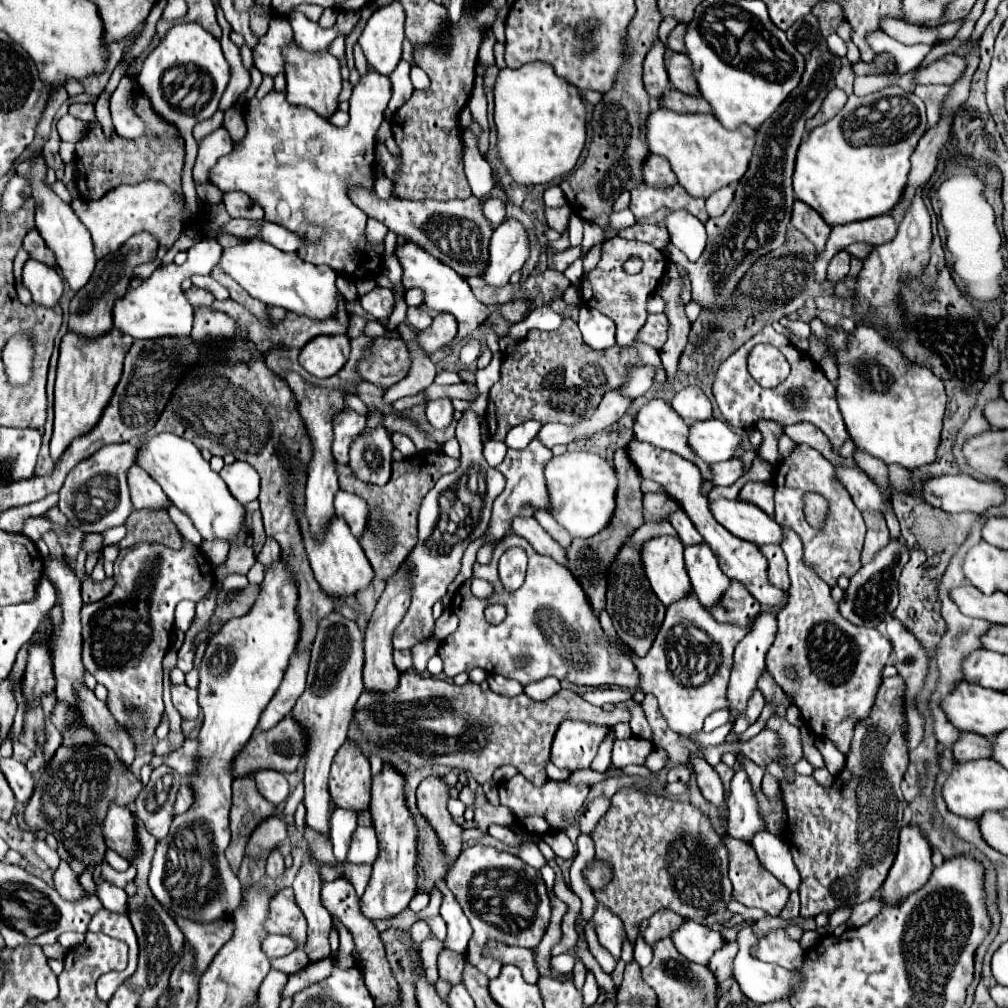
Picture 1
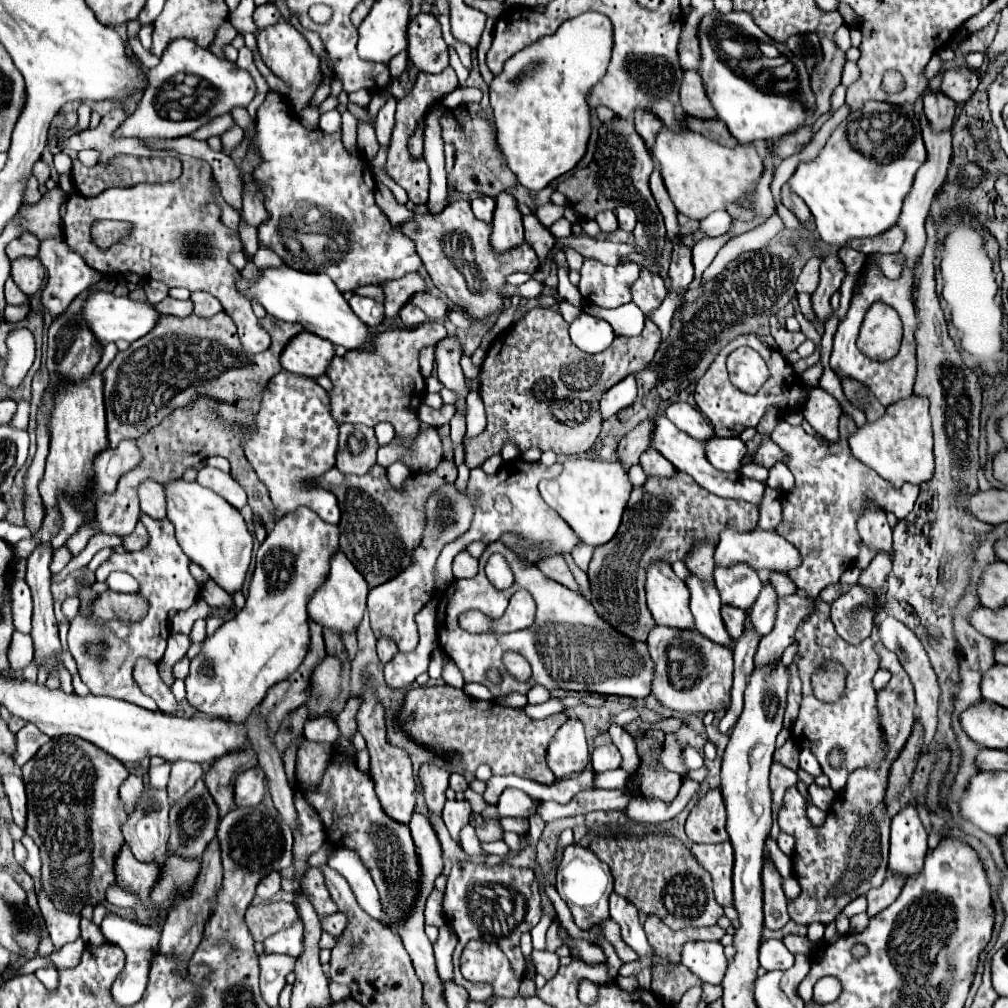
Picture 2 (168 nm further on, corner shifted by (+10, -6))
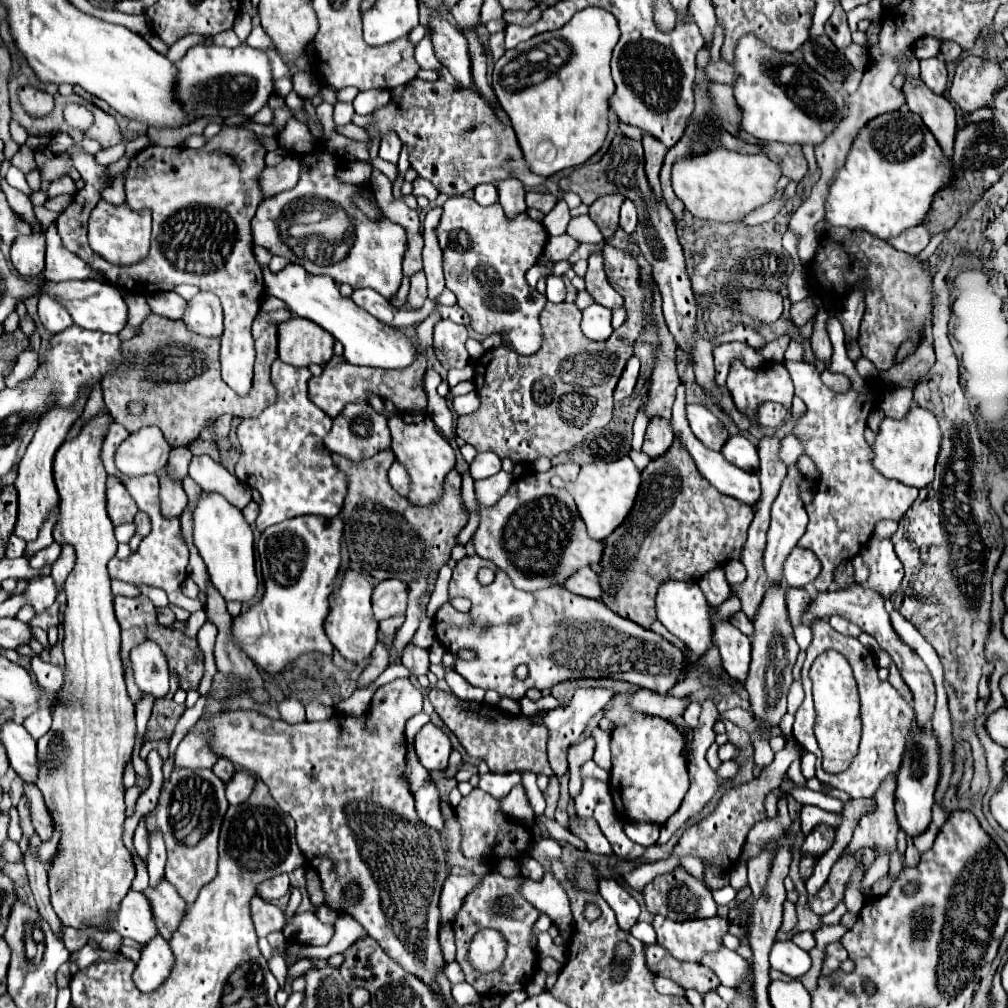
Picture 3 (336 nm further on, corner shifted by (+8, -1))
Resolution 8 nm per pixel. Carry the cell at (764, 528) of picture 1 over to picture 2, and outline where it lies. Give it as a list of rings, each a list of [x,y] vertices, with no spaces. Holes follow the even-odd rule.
[[[724,529],[720,535],[720,543],[716,547],[714,553],[714,561],[718,567],[732,567],[736,563],[748,563],[752,569],[756,571],[780,571],[780,573],[788,573],[796,567],[800,567],[802,559],[798,549],[788,543],[782,535],[778,535],[776,531],[750,531],[750,533],[736,533],[734,529]]]

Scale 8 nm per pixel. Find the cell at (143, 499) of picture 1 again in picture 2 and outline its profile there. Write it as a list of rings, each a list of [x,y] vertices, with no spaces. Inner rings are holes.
[[[146,481],[138,489],[140,495],[140,509],[154,517],[154,519],[166,519],[166,487],[164,483]]]

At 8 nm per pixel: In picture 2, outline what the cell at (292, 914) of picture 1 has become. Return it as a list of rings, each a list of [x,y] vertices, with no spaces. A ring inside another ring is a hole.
[[[266,901],[260,905],[250,905],[246,911],[246,923],[254,941],[262,943],[266,937],[290,927],[298,919],[298,913],[292,903],[284,901]]]

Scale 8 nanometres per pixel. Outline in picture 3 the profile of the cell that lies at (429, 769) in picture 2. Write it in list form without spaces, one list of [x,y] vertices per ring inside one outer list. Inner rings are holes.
[[[426,724],[422,726],[422,730],[416,734],[416,754],[420,764],[428,770],[428,772],[436,772],[436,770],[446,770],[448,764],[448,756],[452,752],[450,748],[450,740],[448,736],[434,724]]]

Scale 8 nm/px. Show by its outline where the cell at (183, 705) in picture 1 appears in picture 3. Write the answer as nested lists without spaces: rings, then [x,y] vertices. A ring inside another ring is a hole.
[[[152,640],[142,642],[132,650],[130,660],[138,688],[144,690],[146,694],[152,694],[154,698],[164,698],[170,690],[168,686],[170,670],[160,646]]]

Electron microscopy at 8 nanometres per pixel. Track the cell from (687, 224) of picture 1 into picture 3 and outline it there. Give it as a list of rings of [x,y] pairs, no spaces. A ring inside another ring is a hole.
[[[778,198],[778,200],[774,200],[774,202],[768,202],[768,204],[756,208],[752,214],[744,216],[742,224],[746,224],[746,226],[758,226],[758,224],[764,224],[764,222],[772,220],[772,218],[782,210],[782,206],[784,206],[784,200],[782,200],[782,198]]]

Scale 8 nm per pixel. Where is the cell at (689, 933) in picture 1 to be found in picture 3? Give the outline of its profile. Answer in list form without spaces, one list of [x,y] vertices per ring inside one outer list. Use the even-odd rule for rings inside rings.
[[[722,946],[720,950],[712,954],[704,954],[700,964],[708,966],[718,976],[720,984],[730,988],[738,986],[750,972],[750,964],[742,956],[738,956],[734,950],[728,950],[726,946]]]

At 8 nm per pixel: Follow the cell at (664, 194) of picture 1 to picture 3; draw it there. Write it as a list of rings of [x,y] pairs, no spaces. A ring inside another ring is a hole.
[[[624,200],[624,204],[622,204],[620,228],[624,228],[624,232],[628,232],[628,234],[632,234],[636,228],[636,208],[630,200]]]

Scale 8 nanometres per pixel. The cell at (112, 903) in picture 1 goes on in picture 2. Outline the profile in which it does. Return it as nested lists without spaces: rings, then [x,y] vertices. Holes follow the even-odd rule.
[[[108,915],[102,923],[100,923],[102,935],[118,945],[124,953],[126,953],[126,967],[124,971],[118,975],[118,979],[114,981],[112,987],[112,997],[118,1005],[134,1005],[136,1001],[140,1001],[146,983],[148,983],[148,973],[150,973],[150,965],[152,965],[152,957],[158,949],[158,941],[160,941],[160,931],[156,927],[146,927],[146,925],[138,925],[132,921],[126,921],[118,915]]]

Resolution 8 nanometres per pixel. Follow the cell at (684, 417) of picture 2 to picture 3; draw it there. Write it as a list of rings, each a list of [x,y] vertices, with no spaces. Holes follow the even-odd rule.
[[[688,404],[686,406],[686,418],[690,422],[690,428],[694,436],[708,448],[720,450],[724,442],[728,440],[728,432],[722,426],[722,422],[704,406],[700,404]]]

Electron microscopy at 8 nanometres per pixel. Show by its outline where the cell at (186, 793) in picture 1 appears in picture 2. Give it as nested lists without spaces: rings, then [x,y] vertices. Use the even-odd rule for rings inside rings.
[[[174,761],[172,771],[170,771],[170,781],[168,781],[168,797],[180,799],[194,783],[204,775],[200,763],[190,763],[190,761]]]

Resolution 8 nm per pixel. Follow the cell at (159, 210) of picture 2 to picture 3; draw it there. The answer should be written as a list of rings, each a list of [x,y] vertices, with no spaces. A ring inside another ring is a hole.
[[[222,126],[220,134],[198,150],[184,146],[150,146],[130,156],[128,166],[122,172],[128,208],[152,212],[150,252],[130,266],[106,262],[90,248],[86,238],[90,212],[102,200],[102,190],[114,184],[116,174],[108,178],[108,168],[80,150],[78,144],[72,144],[68,152],[72,154],[74,168],[80,172],[84,186],[74,194],[72,204],[56,220],[64,248],[104,274],[108,282],[120,284],[130,292],[168,292],[178,284],[192,284],[200,290],[214,292],[224,308],[220,348],[222,378],[232,390],[246,394],[252,386],[256,360],[250,326],[260,310],[264,294],[262,270],[254,258],[250,236],[250,220],[262,200],[258,176],[266,166],[266,150],[256,142],[256,134],[238,126]]]

